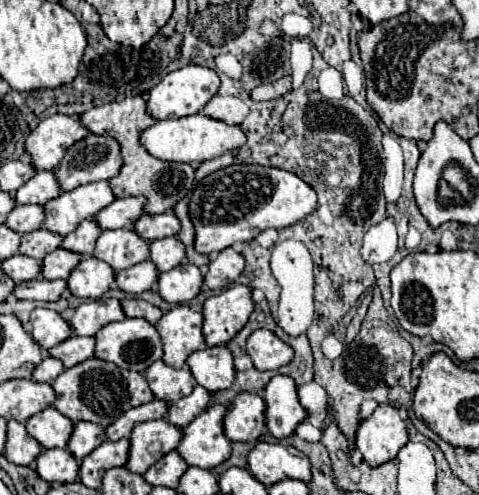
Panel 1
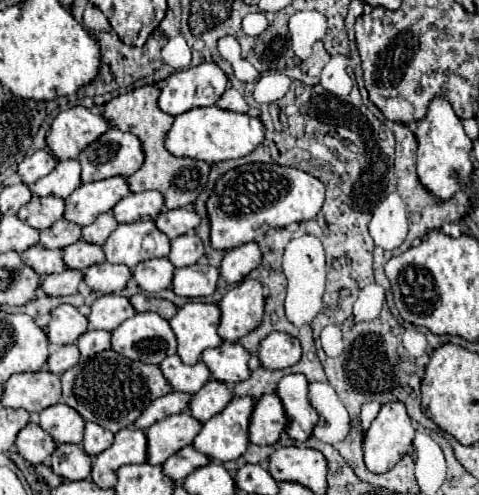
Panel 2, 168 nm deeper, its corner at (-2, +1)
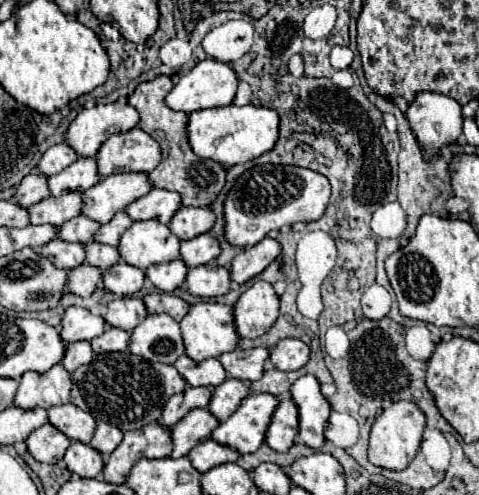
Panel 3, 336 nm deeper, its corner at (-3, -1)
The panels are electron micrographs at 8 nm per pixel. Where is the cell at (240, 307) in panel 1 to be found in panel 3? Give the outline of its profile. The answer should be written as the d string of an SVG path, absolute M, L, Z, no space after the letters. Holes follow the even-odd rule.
M257 281L235 303L235 325L239 337L255 339L267 333L279 317L279 295L267 281Z

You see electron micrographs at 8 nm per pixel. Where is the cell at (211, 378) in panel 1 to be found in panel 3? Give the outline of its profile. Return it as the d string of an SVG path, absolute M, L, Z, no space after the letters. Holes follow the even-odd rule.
M255 347L249 351L235 349L229 353L223 353L219 359L229 377L235 377L241 381L257 381L263 375L263 365L267 357L269 357L269 349Z

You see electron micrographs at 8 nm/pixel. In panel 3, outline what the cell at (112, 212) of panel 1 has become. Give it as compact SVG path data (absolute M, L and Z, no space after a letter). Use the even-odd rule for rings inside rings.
M153 189L145 197L133 201L125 211L133 221L157 219L161 223L169 223L179 207L181 207L179 193L165 191L165 189Z

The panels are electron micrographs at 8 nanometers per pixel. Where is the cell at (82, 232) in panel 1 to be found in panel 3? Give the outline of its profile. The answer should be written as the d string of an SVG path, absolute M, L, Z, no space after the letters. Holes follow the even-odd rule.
M117 213L107 225L101 225L101 229L95 235L95 241L105 243L105 245L119 245L121 235L131 227L131 217L127 213Z

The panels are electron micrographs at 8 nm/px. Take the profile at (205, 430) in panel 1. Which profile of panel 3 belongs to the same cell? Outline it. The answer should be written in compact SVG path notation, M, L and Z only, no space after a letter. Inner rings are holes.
M249 393L239 409L213 431L213 439L221 445L237 449L241 455L257 451L265 441L265 431L271 423L279 401L271 393Z

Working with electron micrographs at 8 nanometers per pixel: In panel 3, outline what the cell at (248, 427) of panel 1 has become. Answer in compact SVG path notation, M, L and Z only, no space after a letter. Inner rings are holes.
M283 399L279 401L271 425L267 429L267 439L265 443L269 447L273 447L279 453L285 453L291 449L291 445L295 443L295 437L299 433L299 411L295 401L291 399Z

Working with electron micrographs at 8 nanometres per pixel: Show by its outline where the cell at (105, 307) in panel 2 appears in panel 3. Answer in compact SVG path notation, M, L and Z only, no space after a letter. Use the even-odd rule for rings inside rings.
M119 297L113 299L107 307L109 311L105 321L111 327L121 327L125 331L133 331L147 317L147 307L141 297Z

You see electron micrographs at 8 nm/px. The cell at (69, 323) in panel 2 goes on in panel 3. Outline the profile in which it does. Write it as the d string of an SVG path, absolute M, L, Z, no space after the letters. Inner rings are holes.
M69 307L63 315L63 327L61 327L61 337L71 343L71 341L91 341L107 331L107 323L103 317L93 315L91 311L83 307Z

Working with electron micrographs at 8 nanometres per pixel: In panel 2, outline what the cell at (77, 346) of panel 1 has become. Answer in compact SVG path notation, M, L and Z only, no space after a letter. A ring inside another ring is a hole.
M88 329L84 335L78 337L76 347L80 349L82 357L90 357L90 355L96 355L100 351L106 351L110 347L110 333Z

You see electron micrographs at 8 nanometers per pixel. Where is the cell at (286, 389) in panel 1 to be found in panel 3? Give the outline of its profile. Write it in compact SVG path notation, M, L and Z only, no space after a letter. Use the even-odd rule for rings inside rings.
M315 375L297 379L291 387L293 401L299 407L299 437L305 445L319 449L325 443L325 423L331 415L331 405L321 393L321 385Z

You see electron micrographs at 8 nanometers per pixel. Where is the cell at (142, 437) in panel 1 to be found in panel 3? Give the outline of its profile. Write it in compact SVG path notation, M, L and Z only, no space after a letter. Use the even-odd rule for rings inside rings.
M193 409L189 411L171 431L173 431L173 459L185 457L195 445L211 439L213 429L219 425L217 417L211 415L209 409Z

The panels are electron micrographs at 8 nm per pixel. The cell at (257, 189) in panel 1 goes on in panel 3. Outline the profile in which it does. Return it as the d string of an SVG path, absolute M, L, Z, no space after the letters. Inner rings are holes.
M257 165L245 171L225 201L227 241L237 247L253 247L269 231L291 227L297 221L317 221L329 203L329 179L317 171L291 165Z

